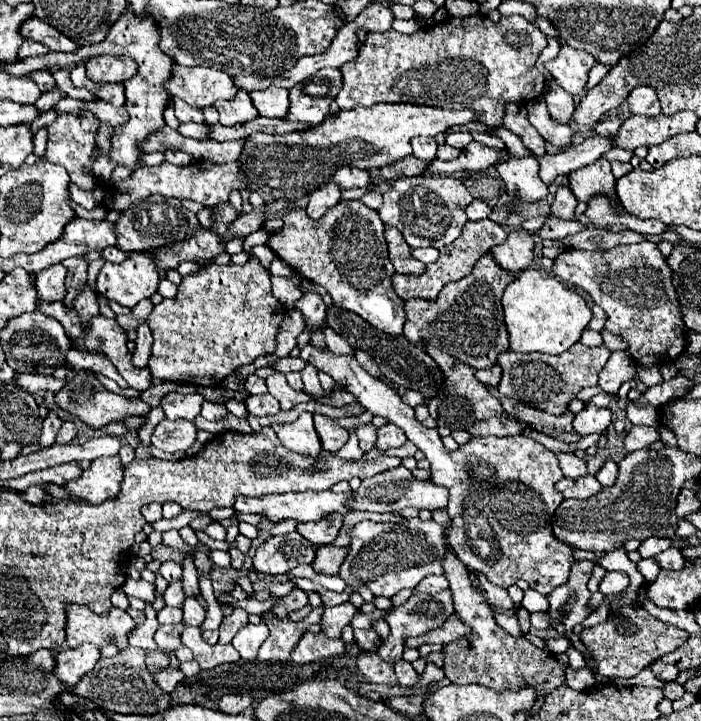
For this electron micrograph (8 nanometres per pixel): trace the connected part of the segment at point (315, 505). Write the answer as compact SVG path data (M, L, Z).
M320 490L320 492L288 492L288 494L274 494L274 496L262 496L262 498L248 498L248 496L236 496L234 510L240 514L260 514L266 520L278 524L284 520L296 520L296 522L316 522L320 516L330 514L330 512L340 512L346 514L346 500L352 496L348 494L334 494L330 490Z

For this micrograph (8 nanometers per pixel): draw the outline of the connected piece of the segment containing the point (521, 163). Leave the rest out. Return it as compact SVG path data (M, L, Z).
M510 156L510 160L498 164L496 170L506 182L508 194L524 204L542 200L548 194L548 186L544 186L544 182L538 176L538 162L530 156Z

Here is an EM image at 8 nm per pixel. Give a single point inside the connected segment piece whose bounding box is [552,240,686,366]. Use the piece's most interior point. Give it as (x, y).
(633, 283)

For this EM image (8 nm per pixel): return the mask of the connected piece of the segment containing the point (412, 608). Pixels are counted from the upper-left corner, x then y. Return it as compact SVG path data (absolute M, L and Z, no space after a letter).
M444 590L444 592L438 592L438 594L416 594L412 596L406 604L402 606L396 606L394 610L390 610L384 620L388 622L390 626L390 636L384 640L382 648L380 648L380 658L388 664L394 664L402 658L402 644L406 638L410 636L422 636L434 628L438 628L440 624L444 624L444 620L454 612L454 604L452 604L452 592L450 590Z

